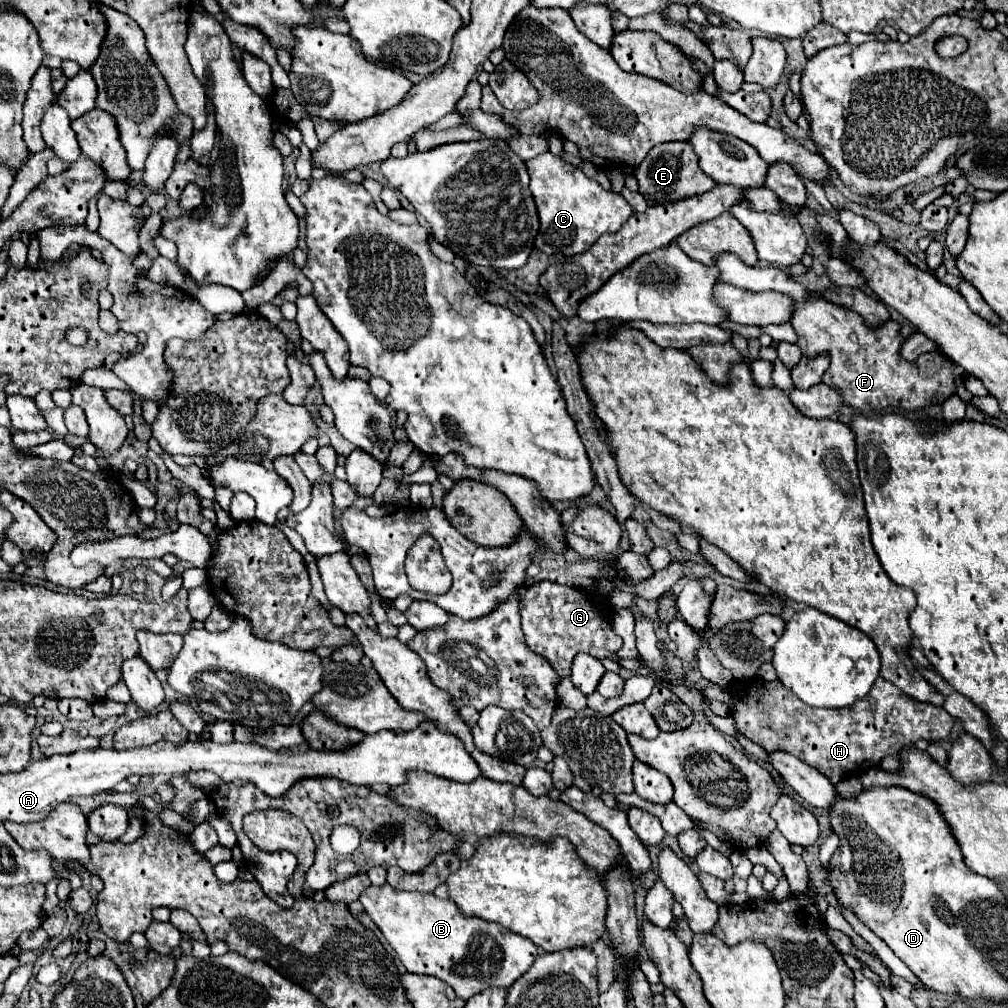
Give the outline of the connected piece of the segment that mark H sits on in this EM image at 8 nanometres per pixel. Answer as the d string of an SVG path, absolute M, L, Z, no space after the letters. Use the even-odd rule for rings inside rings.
M752 677L736 681L730 689L734 699L730 715L742 735L764 749L782 749L792 753L826 775L833 784L878 765L886 755L898 755L904 747L912 747L918 739L946 739L954 725L954 717L950 717L942 707L918 703L882 677L878 677L868 695L856 701L850 709L810 707L778 679L768 683L760 677Z

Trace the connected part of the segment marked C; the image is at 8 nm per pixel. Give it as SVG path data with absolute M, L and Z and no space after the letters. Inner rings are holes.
M542 153L530 161L530 191L540 213L540 233L534 247L546 255L578 255L594 245L604 233L616 233L634 213L626 199L614 191L602 189L596 181L588 179L580 169L564 163L560 157Z

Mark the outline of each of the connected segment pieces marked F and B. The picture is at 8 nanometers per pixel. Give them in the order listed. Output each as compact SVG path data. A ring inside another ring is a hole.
M722 253L716 265L720 269L722 283L738 285L750 291L780 291L796 299L798 305L790 323L798 335L798 347L802 355L810 359L818 355L830 357L830 369L824 373L822 383L838 389L842 393L844 405L858 409L860 413L872 413L886 407L916 411L930 405L940 405L948 397L956 395L956 377L960 373L960 379L964 379L966 371L944 357L940 347L932 353L926 353L926 361L916 361L914 365L908 363L900 355L904 343L900 335L900 323L886 321L878 329L868 329L862 317L858 317L854 311L842 309L824 299L806 299L808 291L778 267L748 267L732 253Z
M388 883L382 887L370 885L366 893L360 895L360 903L364 905L370 919L378 925L378 929L384 933L392 949L398 953L400 961L410 973L418 975L434 975L448 983L458 997L470 999L476 993L482 993L490 987L510 987L522 973L530 969L534 963L538 949L532 941L526 941L526 937L518 937L516 933L510 933L508 929L502 929L502 925L494 925L488 921L482 921L478 917L462 917L458 913L458 907L450 899L438 899L434 893L410 893L410 891L396 891Z

